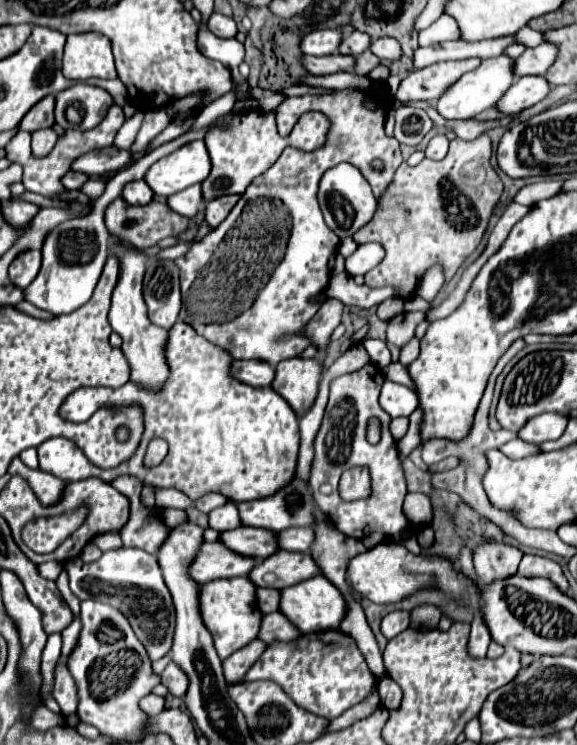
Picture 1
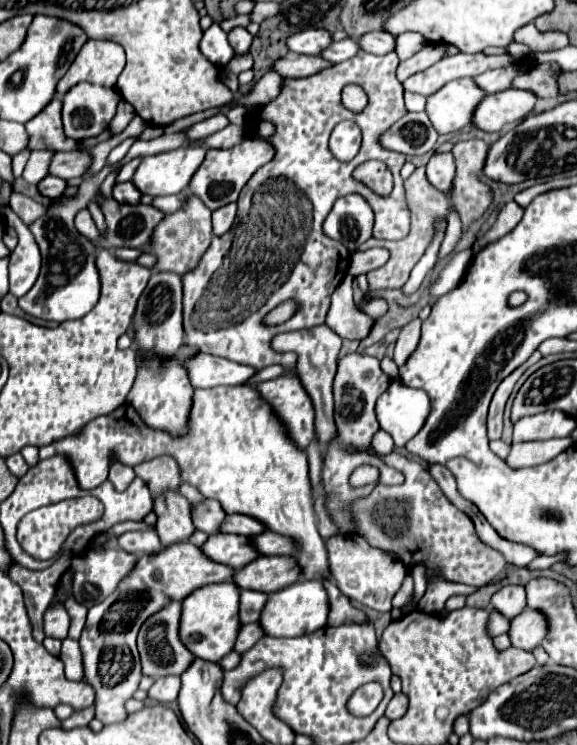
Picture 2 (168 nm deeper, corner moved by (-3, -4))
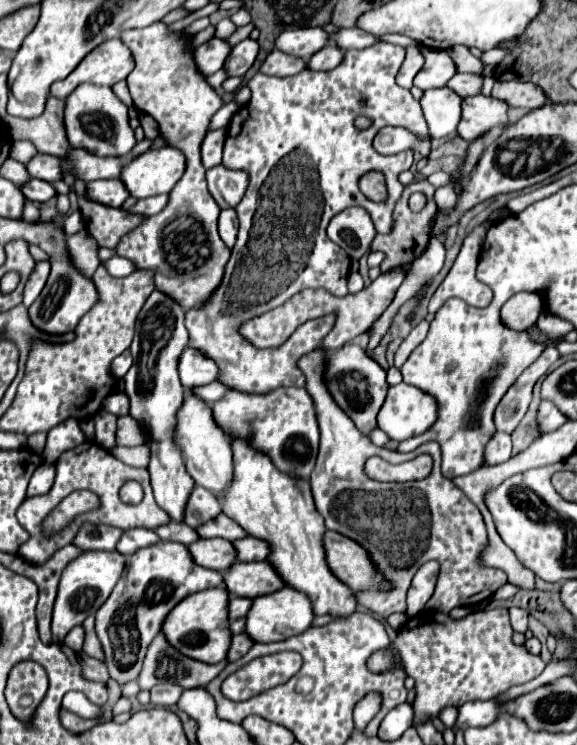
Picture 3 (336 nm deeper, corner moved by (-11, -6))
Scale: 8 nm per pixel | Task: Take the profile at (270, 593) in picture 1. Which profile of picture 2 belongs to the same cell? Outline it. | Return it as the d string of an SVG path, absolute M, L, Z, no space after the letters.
M242 590L240 592L240 624L256 622L264 602L266 602L266 594L256 594L252 590Z

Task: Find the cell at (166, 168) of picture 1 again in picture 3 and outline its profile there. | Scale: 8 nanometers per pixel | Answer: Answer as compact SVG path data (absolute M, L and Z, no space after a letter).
M176 148L148 150L128 162L120 174L130 196L150 198L170 194L178 180L184 176L186 156Z

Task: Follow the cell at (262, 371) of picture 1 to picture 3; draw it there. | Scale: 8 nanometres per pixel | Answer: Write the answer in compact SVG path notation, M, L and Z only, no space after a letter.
M186 348L182 352L178 372L186 390L216 382L216 376L220 374L220 370L216 368L216 362L208 360L208 356L204 356L194 348Z

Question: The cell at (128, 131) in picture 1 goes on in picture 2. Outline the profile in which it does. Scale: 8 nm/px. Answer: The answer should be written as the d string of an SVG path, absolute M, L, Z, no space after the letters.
M128 138L128 140L124 140L120 146L116 146L116 148L110 152L110 156L108 156L106 164L110 164L110 166L118 164L118 162L126 156L126 152L128 152L128 150L130 150L130 146L134 144L134 140L136 140L136 138Z

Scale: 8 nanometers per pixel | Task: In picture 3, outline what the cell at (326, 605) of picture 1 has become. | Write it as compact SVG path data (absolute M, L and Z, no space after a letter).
M288 586L288 588L282 588L278 592L272 592L268 596L260 596L258 600L254 600L246 618L246 632L254 642L280 642L300 632L306 632L312 626L314 618L316 614L312 612L312 602L308 600L308 596Z

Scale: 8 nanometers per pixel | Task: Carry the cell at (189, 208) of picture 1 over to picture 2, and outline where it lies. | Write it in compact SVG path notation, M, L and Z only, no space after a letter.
M184 192L182 194L174 194L174 196L156 196L154 202L152 202L152 206L158 208L158 210L162 210L164 214L170 214L170 212L176 212L182 206L184 198L186 198Z

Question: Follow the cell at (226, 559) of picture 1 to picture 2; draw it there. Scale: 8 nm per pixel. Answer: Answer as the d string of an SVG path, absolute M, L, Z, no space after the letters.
M178 542L162 548L156 554L144 554L136 560L134 568L124 576L114 594L110 594L102 604L88 610L88 620L80 638L80 648L84 656L86 682L96 692L96 718L104 724L122 722L126 718L124 702L132 698L142 678L140 658L136 650L136 636L146 618L154 616L174 600L184 600L194 590L216 584L230 582L234 570L208 560L198 546L190 542Z

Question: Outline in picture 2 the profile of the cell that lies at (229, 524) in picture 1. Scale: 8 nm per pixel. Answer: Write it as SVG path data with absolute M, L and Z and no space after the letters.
M200 500L192 506L192 522L196 526L196 530L202 530L206 534L216 534L216 526L220 526L220 522L224 522L224 510L216 500Z

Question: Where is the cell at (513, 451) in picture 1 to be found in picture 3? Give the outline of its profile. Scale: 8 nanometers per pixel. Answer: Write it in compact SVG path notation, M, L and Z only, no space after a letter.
M496 432L486 448L486 464L500 464L512 456L512 440L504 432Z

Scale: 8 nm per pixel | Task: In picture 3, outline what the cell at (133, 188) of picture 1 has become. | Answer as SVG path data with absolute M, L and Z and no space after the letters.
M120 178L94 180L88 184L88 196L106 206L120 208L128 200L128 188L124 188L124 182Z

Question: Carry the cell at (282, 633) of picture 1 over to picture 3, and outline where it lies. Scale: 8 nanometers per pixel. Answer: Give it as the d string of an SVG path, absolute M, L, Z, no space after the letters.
M236 634L232 636L232 646L230 646L230 652L228 652L228 660L234 662L238 660L240 656L244 656L250 648L252 648L252 638L248 634Z

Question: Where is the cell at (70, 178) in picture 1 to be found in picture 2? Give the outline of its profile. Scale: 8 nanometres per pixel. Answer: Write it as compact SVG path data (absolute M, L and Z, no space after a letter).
M46 176L40 184L38 184L38 190L42 196L54 200L54 198L60 198L62 192L66 188L66 182L60 180L60 178L54 178L54 176Z

